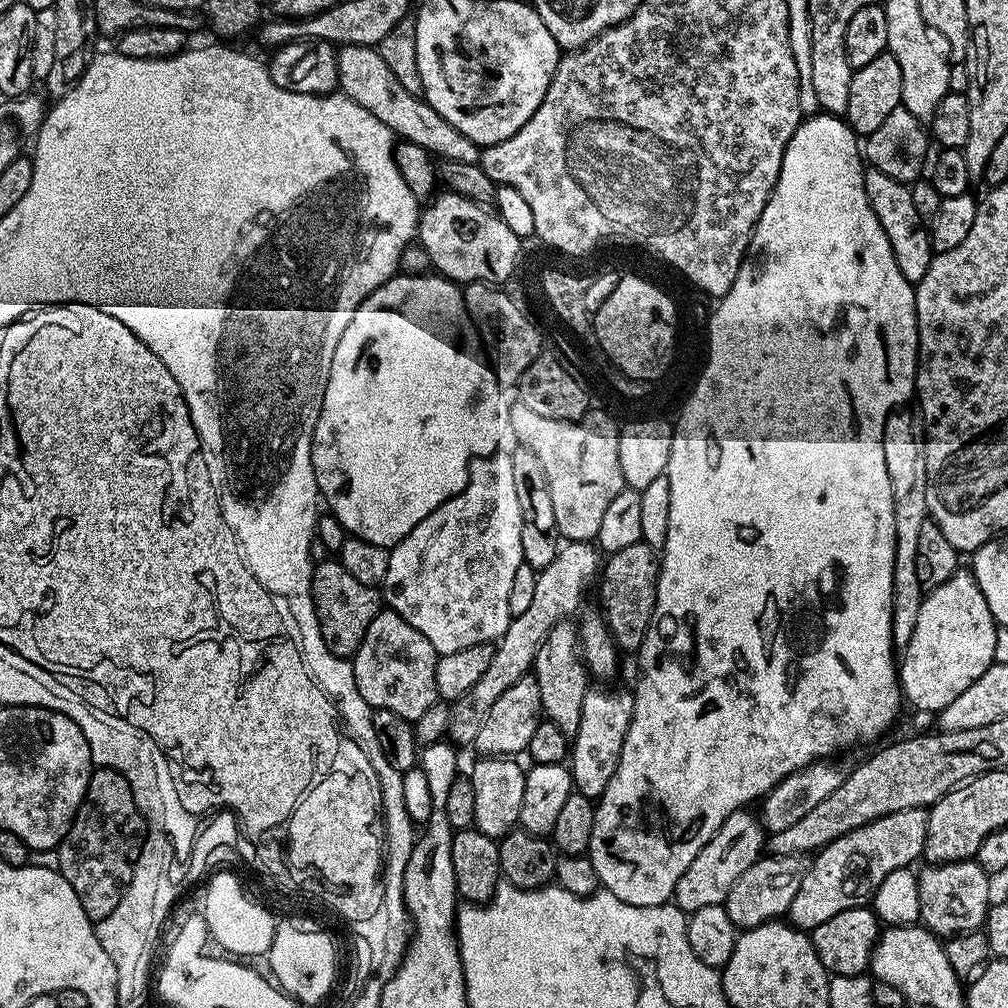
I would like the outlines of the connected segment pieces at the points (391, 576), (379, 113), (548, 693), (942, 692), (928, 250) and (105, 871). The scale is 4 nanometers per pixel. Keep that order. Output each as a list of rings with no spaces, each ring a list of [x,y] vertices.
[[[497,450],[493,456],[481,456],[478,460],[473,460],[472,465],[468,467],[468,484],[462,489],[457,496],[450,498],[438,510],[434,510],[406,538],[400,541],[390,549],[390,566],[386,569],[386,578],[382,585],[382,600],[391,611],[398,613],[418,634],[422,634],[430,641],[430,646],[440,656],[454,654],[458,650],[466,650],[470,646],[479,644],[492,644],[506,634],[508,623],[512,621],[513,616],[510,614],[510,589],[514,583],[514,573],[517,572],[518,566],[524,563],[522,554],[522,510],[518,510],[518,493],[514,491],[514,473],[510,458],[511,451]]]
[[[339,45],[336,62],[339,91],[354,102],[358,102],[362,110],[370,110],[370,114],[374,114],[374,118],[378,118],[378,122],[386,125],[401,141],[422,146],[422,150],[431,152],[433,157],[440,160],[471,164],[479,161],[481,145],[466,138],[462,130],[450,126],[450,122],[446,122],[446,118],[442,118],[438,110],[429,106],[427,100],[410,94],[410,90],[406,90],[406,86],[402,86],[402,82],[394,78],[390,66],[386,66],[379,47]]]
[[[561,622],[542,638],[532,663],[531,675],[538,682],[538,694],[543,715],[569,738],[575,736],[582,720],[582,698],[590,687],[590,674],[580,655],[580,633],[575,623]]]
[[[958,570],[942,586],[931,589],[925,595],[922,606],[918,610],[918,622],[914,622],[914,634],[910,634],[910,642],[902,649],[902,659],[898,664],[900,690],[905,701],[908,700],[920,712],[939,714],[962,690],[967,690],[973,682],[978,682],[982,674],[994,663],[996,655],[996,619],[990,614],[990,606],[986,606],[986,598],[978,586],[971,570]]]
[[[868,168],[864,173],[866,198],[882,226],[886,230],[886,238],[890,238],[890,246],[894,250],[894,262],[898,262],[898,270],[902,270],[902,278],[906,278],[913,286],[926,278],[926,270],[930,270],[933,258],[932,238],[929,229],[920,223],[918,210],[914,210],[914,198],[911,187],[898,182],[877,168]]]
[[[97,767],[88,780],[88,789],[79,810],[76,811],[74,822],[58,849],[60,853],[58,871],[66,878],[66,882],[70,882],[70,886],[74,886],[74,894],[78,894],[82,910],[86,910],[86,914],[93,922],[114,913],[114,908],[118,906],[125,888],[131,882],[132,871],[135,870],[135,862],[143,846],[145,831],[145,819],[136,804],[132,784],[126,782],[126,778],[118,770]]]

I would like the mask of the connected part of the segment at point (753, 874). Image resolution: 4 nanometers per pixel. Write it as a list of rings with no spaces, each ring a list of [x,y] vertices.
[[[807,855],[803,856],[762,856],[750,866],[749,870],[734,882],[734,887],[724,900],[723,906],[730,920],[738,930],[757,928],[770,920],[783,917],[794,902],[794,894],[802,886],[802,878],[806,878],[806,870],[810,863]]]

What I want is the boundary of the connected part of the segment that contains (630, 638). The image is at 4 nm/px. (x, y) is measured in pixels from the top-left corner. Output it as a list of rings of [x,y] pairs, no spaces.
[[[643,542],[611,553],[603,561],[602,571],[598,576],[601,608],[599,611],[604,617],[608,633],[612,635],[612,641],[621,653],[635,653],[642,646],[654,614],[659,577],[660,556],[657,549]]]

